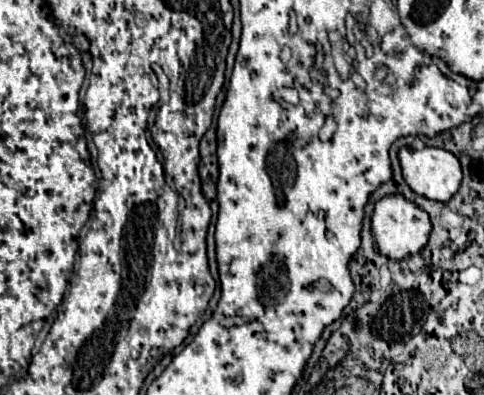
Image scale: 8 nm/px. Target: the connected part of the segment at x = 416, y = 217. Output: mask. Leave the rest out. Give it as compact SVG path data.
M390 193L384 195L382 199L378 199L374 203L374 213L372 213L372 235L374 235L374 243L378 247L378 253L392 259L392 261L402 261L410 255L416 253L416 243L418 249L424 249L428 239L430 239L430 231L432 231L432 223L428 213L414 203L408 201L404 195L400 193Z

